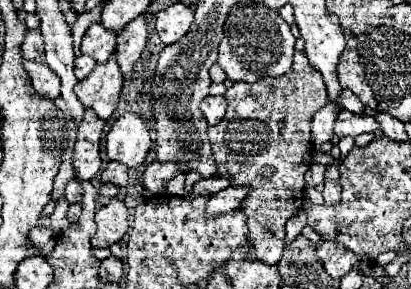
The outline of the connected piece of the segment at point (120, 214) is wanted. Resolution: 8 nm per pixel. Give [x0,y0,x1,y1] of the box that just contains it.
[91,198,129,248]

